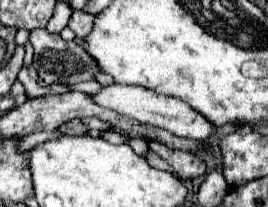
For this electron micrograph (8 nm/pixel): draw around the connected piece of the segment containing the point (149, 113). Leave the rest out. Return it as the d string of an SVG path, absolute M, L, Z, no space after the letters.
M112 84L112 86L106 86L102 88L94 100L98 104L104 104L106 108L112 108L116 110L118 114L122 116L128 116L128 118L134 118L142 124L152 124L156 128L164 128L176 136L182 136L182 138L192 138L192 140L206 140L210 138L212 134L216 134L216 128L214 124L202 116L200 112L196 112L194 108L190 108L184 100L178 100L178 98L168 98L168 96L160 96L160 94L154 94L142 86L124 86L124 84Z

